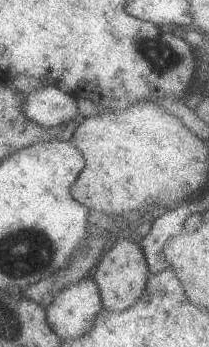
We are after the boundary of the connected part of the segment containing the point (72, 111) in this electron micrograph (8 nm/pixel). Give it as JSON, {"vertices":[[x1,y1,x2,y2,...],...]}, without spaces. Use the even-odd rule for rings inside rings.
{"vertices":[[52,86,24,96,22,102,22,114,44,129,51,130,56,125,69,123,76,118,80,122,82,119,78,114,76,98]]}

